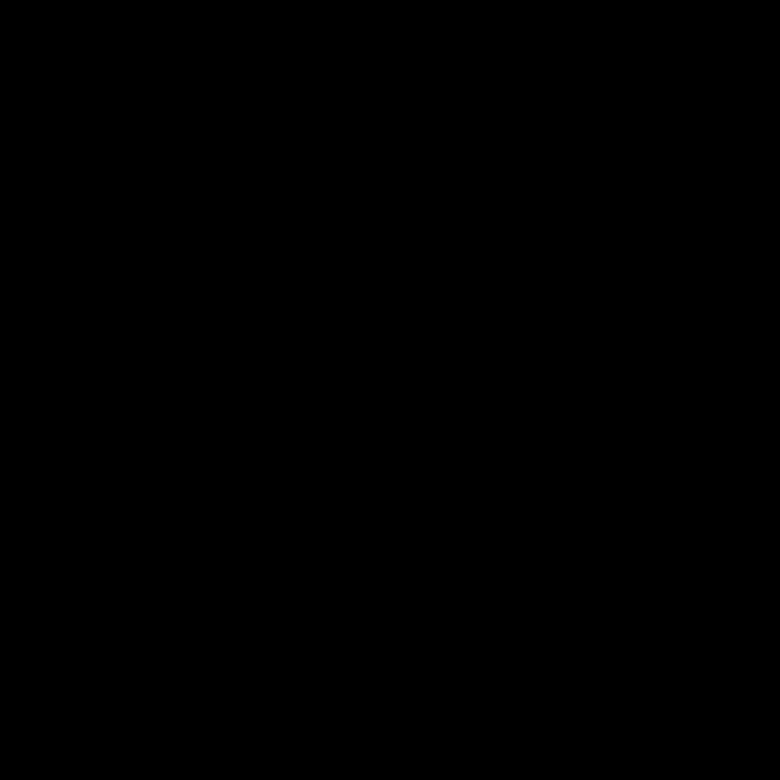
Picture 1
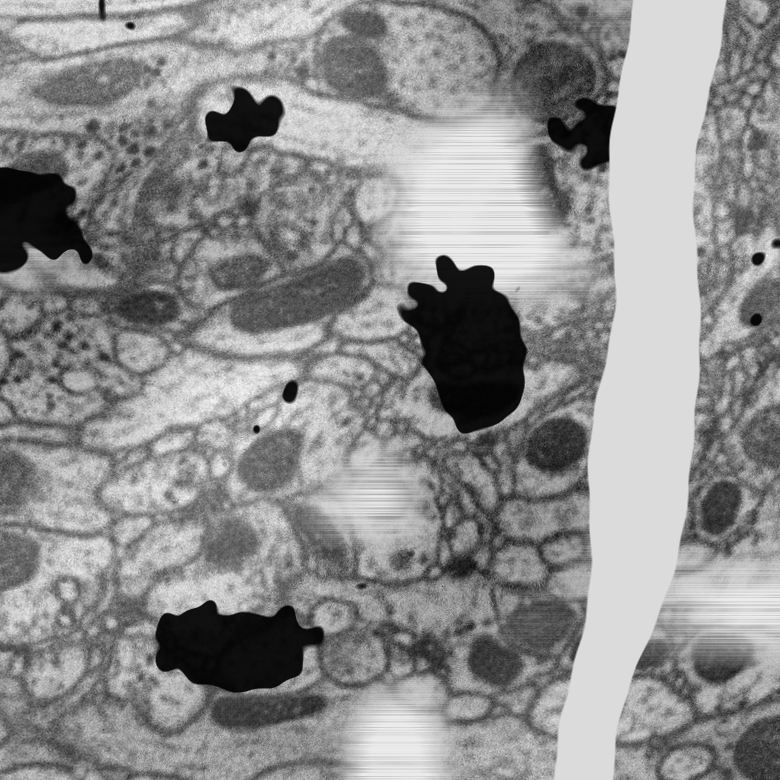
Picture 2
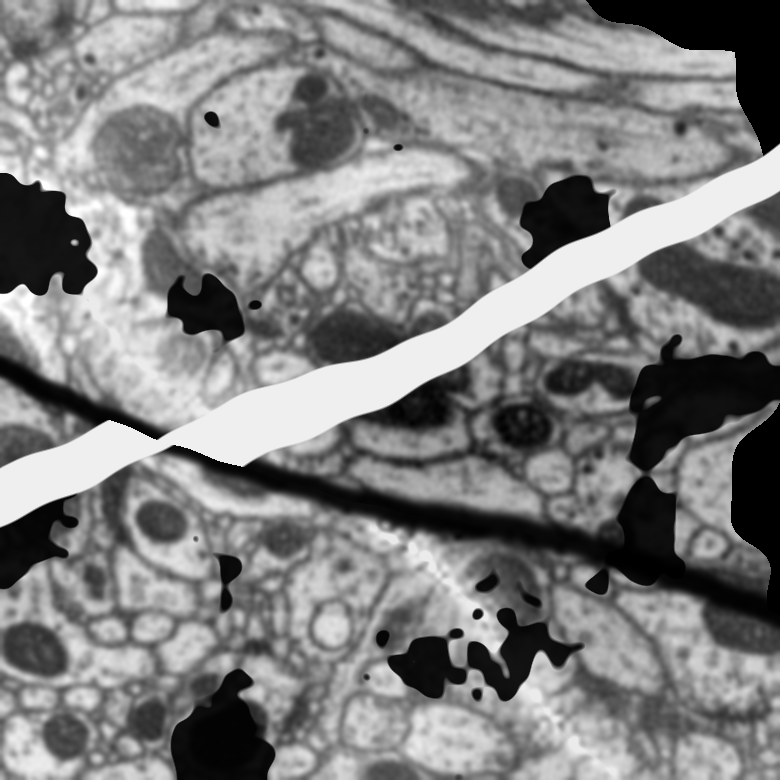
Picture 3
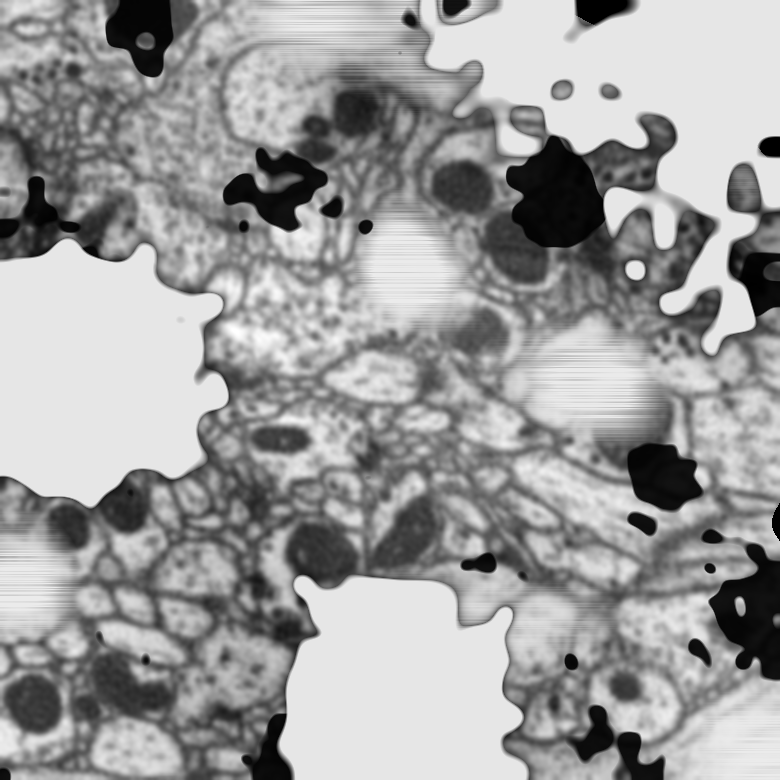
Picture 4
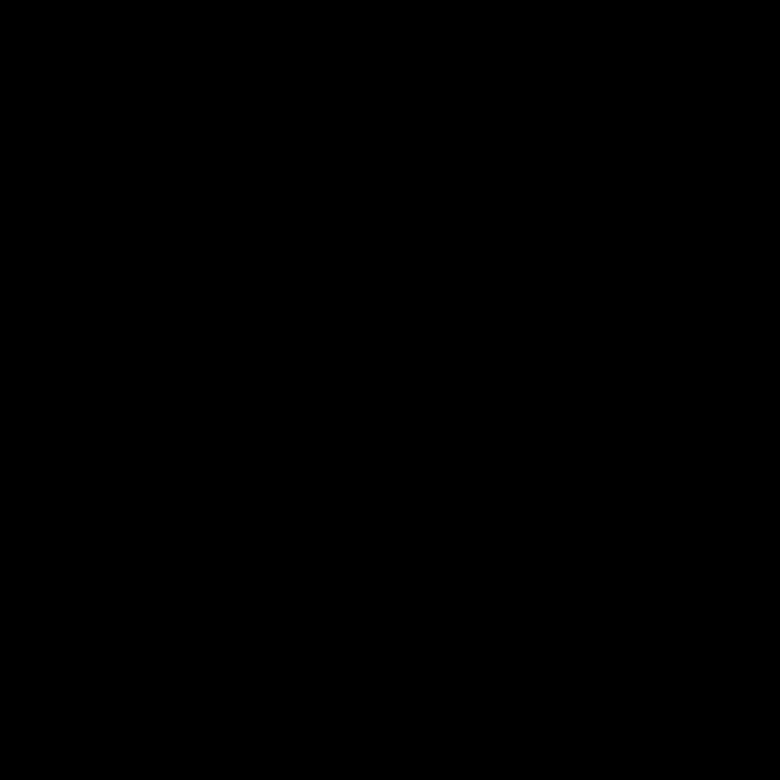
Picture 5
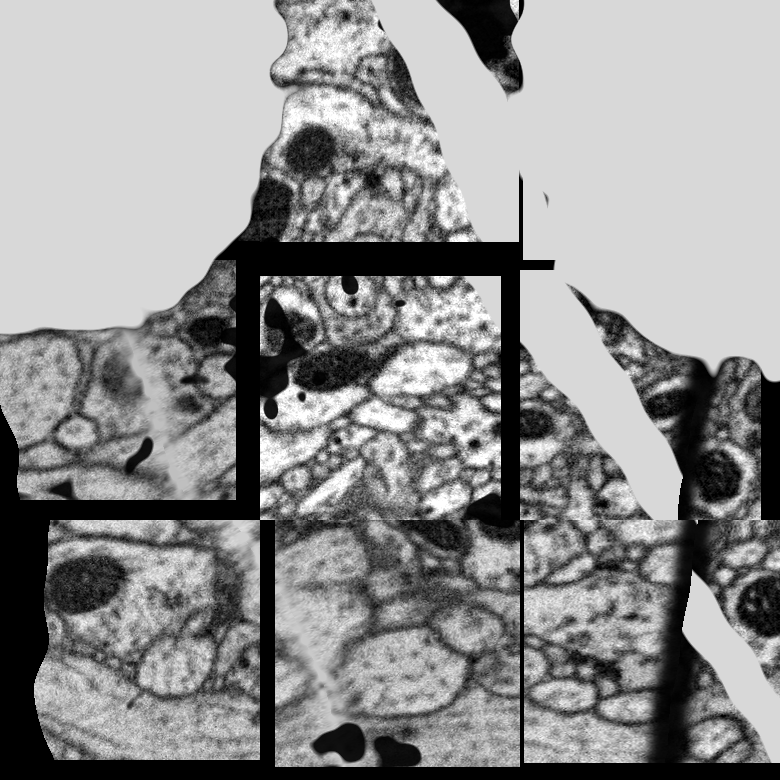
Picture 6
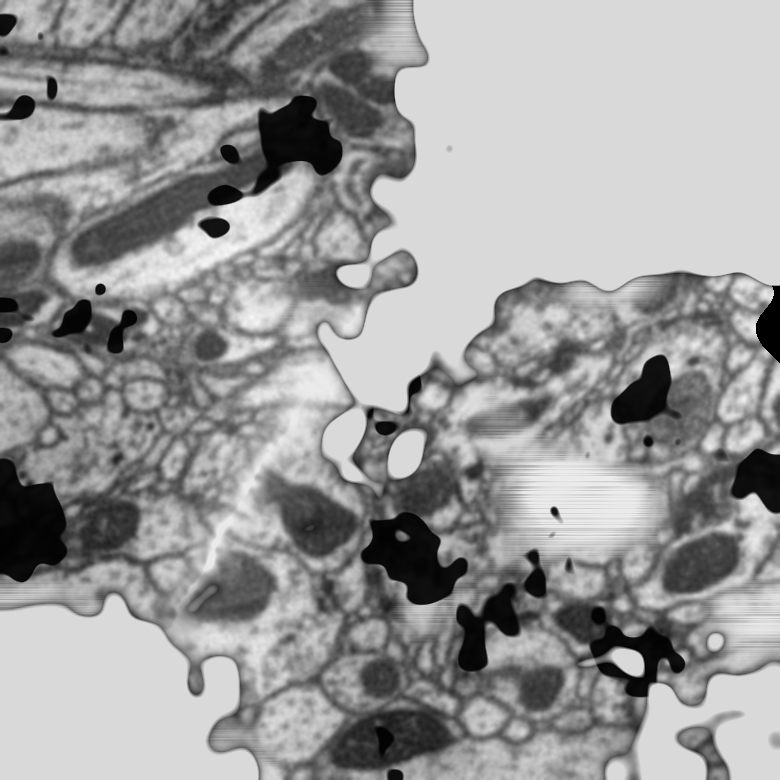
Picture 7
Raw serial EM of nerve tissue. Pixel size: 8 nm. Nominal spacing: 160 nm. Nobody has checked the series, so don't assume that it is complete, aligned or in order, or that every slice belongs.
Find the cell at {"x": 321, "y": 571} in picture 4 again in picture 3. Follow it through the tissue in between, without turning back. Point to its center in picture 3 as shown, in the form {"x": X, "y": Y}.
{"x": 331, "y": 572}

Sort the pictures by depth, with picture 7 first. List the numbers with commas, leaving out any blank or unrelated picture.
7, 3, 2, 6, 4

